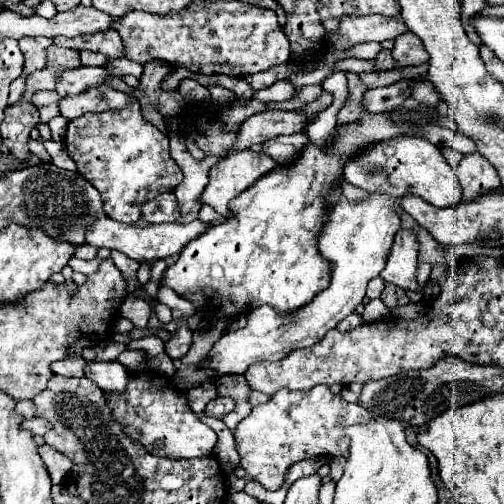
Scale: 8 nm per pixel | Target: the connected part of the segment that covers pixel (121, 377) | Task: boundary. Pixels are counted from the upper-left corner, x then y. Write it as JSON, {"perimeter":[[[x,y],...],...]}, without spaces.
{"perimeter":[[[90,361],[86,377],[92,379],[104,393],[122,395],[128,385],[128,371],[118,361]]]}

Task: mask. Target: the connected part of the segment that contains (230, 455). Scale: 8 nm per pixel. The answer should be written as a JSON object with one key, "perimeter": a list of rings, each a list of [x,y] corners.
{"perimeter":[[[200,413],[198,419],[200,419],[202,423],[206,423],[208,427],[212,427],[212,429],[216,431],[216,435],[218,435],[218,443],[216,443],[216,447],[214,447],[216,459],[220,459],[220,461],[230,461],[230,463],[236,463],[236,465],[238,465],[240,455],[238,455],[238,451],[236,451],[236,447],[234,447],[234,435],[230,433],[230,429],[228,429],[220,419],[212,419],[212,417],[204,415],[204,413]]]}

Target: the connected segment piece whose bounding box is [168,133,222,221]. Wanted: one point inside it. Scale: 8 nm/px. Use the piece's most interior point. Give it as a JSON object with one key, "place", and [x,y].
{"place":[188,193]}

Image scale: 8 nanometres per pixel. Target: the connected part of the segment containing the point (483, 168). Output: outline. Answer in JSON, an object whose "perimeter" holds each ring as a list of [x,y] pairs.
{"perimeter":[[[464,153],[462,163],[456,167],[456,175],[462,187],[462,201],[472,201],[482,193],[500,187],[498,173],[480,153]]]}

